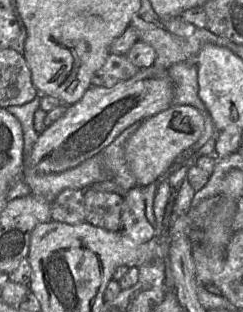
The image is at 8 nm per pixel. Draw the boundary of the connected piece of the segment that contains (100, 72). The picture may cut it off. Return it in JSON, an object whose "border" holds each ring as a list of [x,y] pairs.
{"border":[[[110,54],[91,78],[91,86],[111,87],[133,77],[139,68],[126,55]]]}

